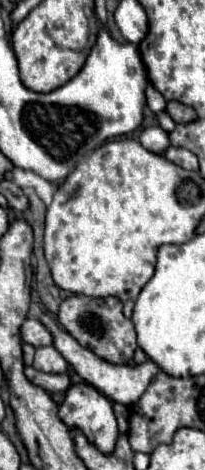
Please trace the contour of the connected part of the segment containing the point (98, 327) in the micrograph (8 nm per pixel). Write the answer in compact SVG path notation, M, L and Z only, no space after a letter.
M73 294L61 302L57 320L83 348L89 348L105 362L129 364L133 360L137 336L133 330L133 322L123 316L123 302L119 298L89 298L83 294Z

